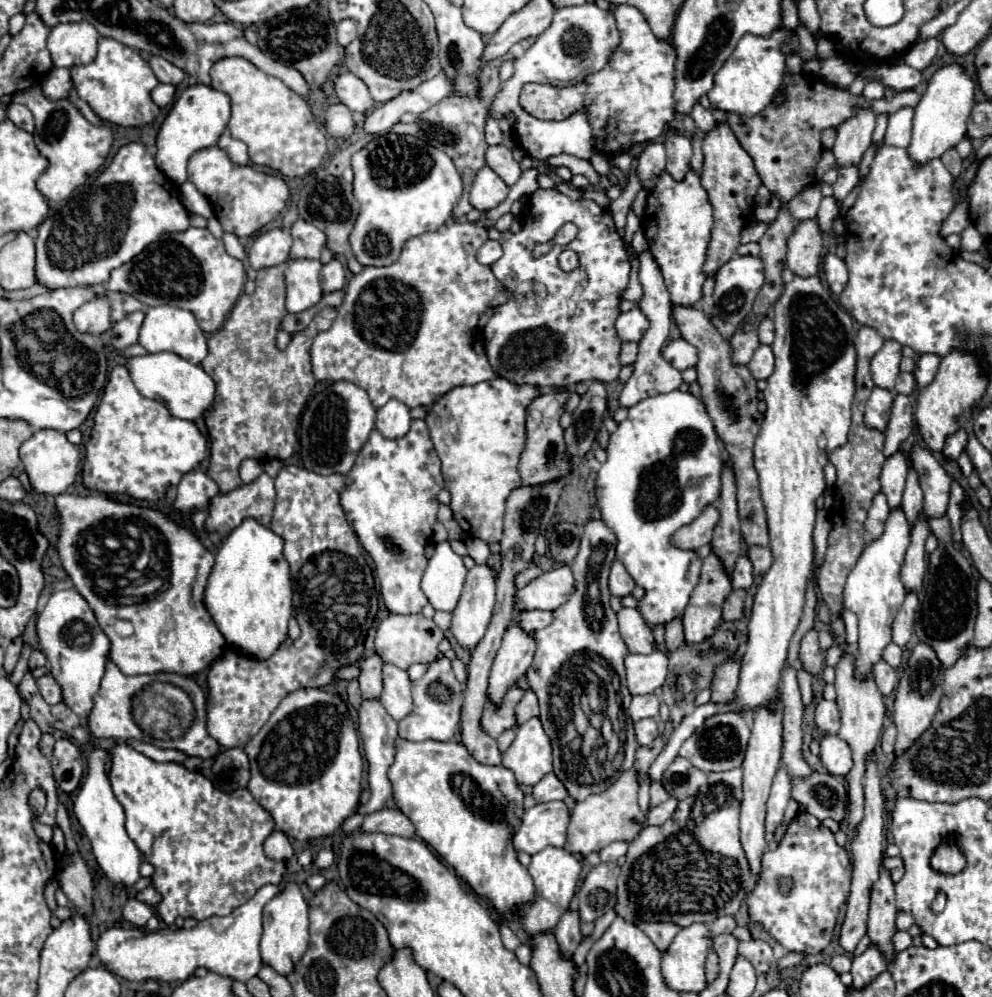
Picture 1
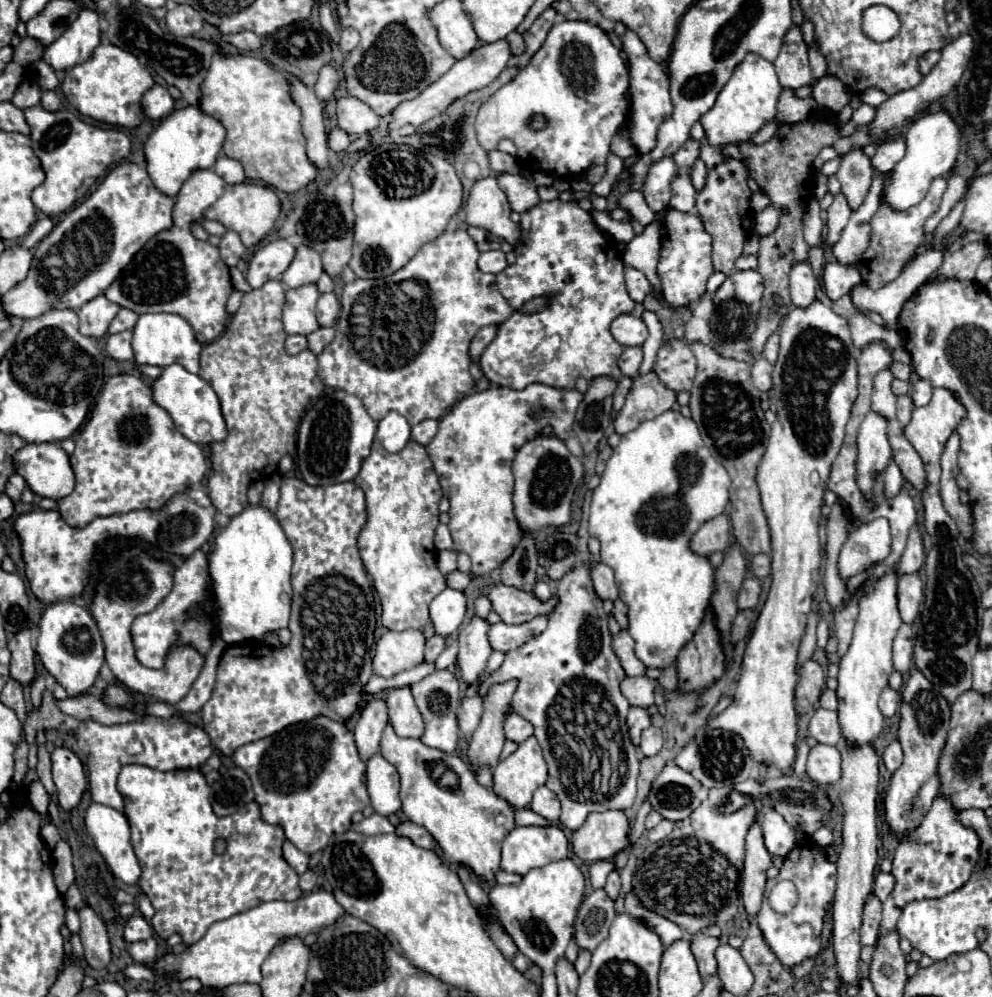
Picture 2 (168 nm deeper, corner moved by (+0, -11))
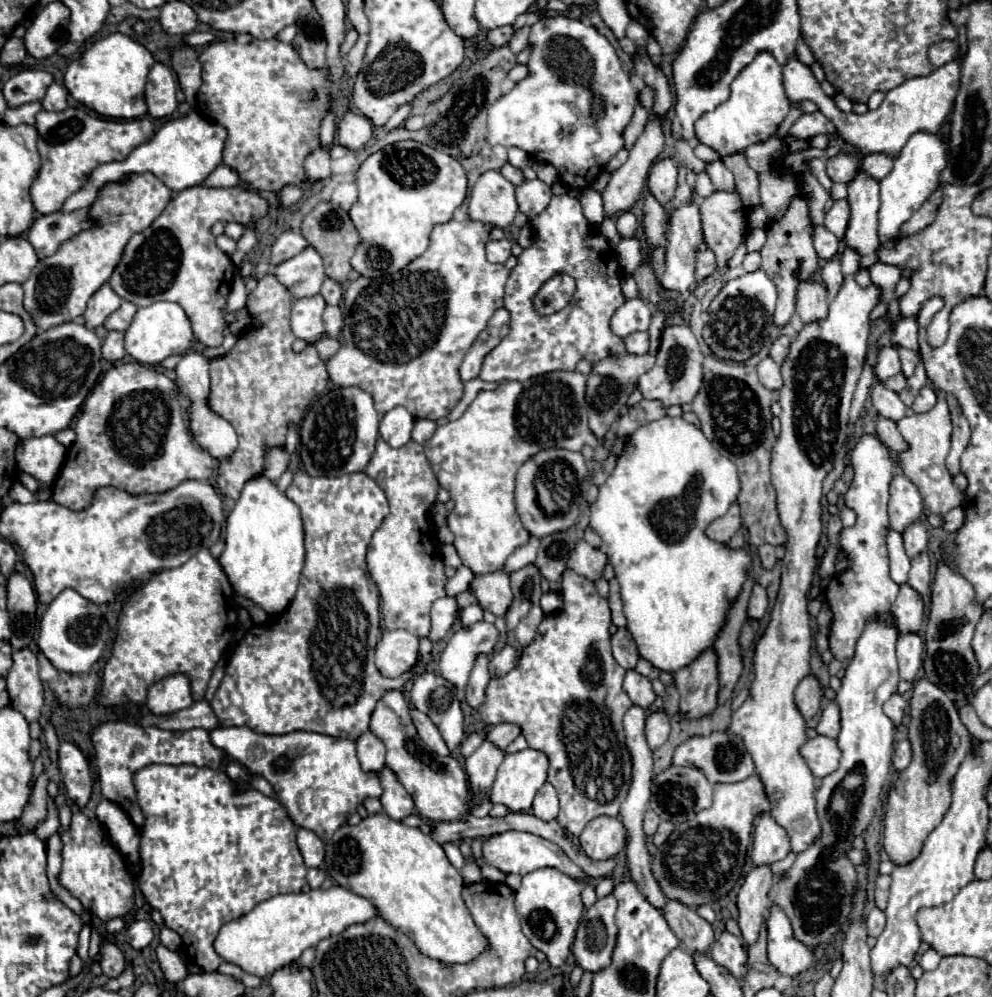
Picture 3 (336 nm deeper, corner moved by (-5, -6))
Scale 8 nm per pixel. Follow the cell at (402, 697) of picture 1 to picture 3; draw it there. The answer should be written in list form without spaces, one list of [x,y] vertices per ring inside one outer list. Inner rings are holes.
[[[411,706],[409,714],[411,714],[411,720],[413,720],[413,724],[415,724],[417,734],[421,736],[421,740],[425,740],[425,744],[427,744],[433,752],[437,752],[437,754],[441,754],[441,756],[447,756],[447,754],[449,754],[449,748],[445,746],[445,742],[443,742],[439,730],[437,730],[437,726],[431,722],[431,718],[429,718],[425,712],[419,712],[415,706]]]

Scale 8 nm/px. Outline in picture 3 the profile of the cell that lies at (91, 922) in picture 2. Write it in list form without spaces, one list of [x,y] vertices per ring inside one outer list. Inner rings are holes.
[[[103,938],[101,940],[101,950],[99,950],[99,956],[101,956],[101,968],[103,968],[103,974],[109,976],[109,978],[115,978],[123,972],[125,968],[125,958],[123,958],[123,952],[117,948],[117,944],[109,938]]]

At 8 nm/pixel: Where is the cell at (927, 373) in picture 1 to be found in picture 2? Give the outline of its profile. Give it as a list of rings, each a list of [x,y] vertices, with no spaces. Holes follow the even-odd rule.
[[[918,379],[912,385],[912,401],[914,401],[914,405],[924,407],[924,405],[928,405],[930,397],[932,397],[932,385],[928,381],[924,381],[924,379]]]

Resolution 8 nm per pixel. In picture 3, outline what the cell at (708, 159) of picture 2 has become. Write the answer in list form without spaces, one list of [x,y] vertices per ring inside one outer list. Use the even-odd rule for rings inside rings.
[[[715,160],[707,164],[707,174],[711,178],[711,182],[715,184],[715,188],[735,188],[735,180],[731,170],[723,164],[723,160]]]

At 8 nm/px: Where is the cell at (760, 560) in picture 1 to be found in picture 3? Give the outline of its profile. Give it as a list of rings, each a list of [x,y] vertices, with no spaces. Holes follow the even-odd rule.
[[[771,544],[759,546],[759,560],[761,560],[763,568],[773,568],[773,566],[777,564],[777,558],[775,558],[775,546],[771,546]]]

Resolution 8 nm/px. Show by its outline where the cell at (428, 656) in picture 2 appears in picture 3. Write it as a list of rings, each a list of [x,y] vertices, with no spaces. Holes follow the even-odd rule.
[[[295,472],[291,486],[285,492],[289,496],[289,500],[293,500],[299,510],[301,510],[301,520],[303,520],[303,530],[305,530],[305,566],[301,572],[301,580],[299,580],[299,588],[297,588],[297,596],[295,600],[289,604],[289,608],[279,614],[279,618],[271,618],[267,624],[259,626],[253,624],[247,634],[243,636],[243,640],[237,644],[237,648],[233,650],[233,656],[225,668],[225,676],[211,700],[211,708],[219,720],[219,726],[247,726],[257,734],[289,734],[295,730],[311,730],[311,732],[319,732],[319,734],[329,734],[329,736],[341,736],[341,738],[349,738],[349,740],[357,740],[357,736],[361,732],[365,732],[369,728],[369,720],[371,720],[371,712],[375,710],[377,702],[389,692],[389,690],[401,690],[409,680],[413,680],[415,676],[419,676],[421,672],[427,670],[429,662],[433,660],[433,654],[425,654],[417,660],[417,664],[413,668],[409,668],[405,674],[401,674],[399,678],[387,678],[383,676],[377,668],[375,668],[375,646],[381,634],[379,628],[379,590],[375,586],[375,582],[371,580],[369,572],[367,572],[367,564],[365,564],[365,552],[369,546],[369,540],[373,536],[373,532],[379,528],[381,520],[389,514],[389,504],[387,498],[383,494],[383,490],[365,474],[365,472],[355,472],[355,474],[345,474],[345,476],[337,476],[337,478],[327,478],[327,476],[319,476],[313,478],[307,472]]]

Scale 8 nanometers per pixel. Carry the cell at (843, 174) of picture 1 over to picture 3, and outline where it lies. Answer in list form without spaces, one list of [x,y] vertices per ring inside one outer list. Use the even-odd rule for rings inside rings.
[[[835,200],[833,206],[831,206],[831,210],[825,214],[825,226],[839,240],[843,240],[847,224],[849,224],[849,202],[847,200]]]

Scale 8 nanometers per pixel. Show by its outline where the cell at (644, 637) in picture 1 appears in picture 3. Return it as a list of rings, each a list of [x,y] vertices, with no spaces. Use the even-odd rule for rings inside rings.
[[[619,628],[613,634],[613,658],[617,664],[621,664],[625,670],[633,670],[639,662],[639,652],[637,646],[629,634],[627,628]]]

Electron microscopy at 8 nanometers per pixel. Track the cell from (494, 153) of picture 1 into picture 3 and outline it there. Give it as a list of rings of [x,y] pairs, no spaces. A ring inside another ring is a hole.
[[[523,180],[517,186],[517,204],[523,214],[529,218],[543,212],[551,200],[551,188],[541,180]]]

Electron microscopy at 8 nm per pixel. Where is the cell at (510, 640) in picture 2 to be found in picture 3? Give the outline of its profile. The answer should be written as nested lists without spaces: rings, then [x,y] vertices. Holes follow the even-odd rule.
[[[485,620],[473,624],[471,628],[459,628],[447,642],[447,648],[441,652],[441,676],[455,684],[457,690],[465,690],[469,672],[473,668],[473,658],[477,656],[477,652],[491,654],[497,640],[499,630],[495,628],[495,624],[489,624]]]

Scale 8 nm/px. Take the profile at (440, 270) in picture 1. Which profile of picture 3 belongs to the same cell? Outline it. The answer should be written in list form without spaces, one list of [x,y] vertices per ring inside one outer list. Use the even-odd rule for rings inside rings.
[[[449,220],[449,222],[439,224],[439,226],[433,228],[433,232],[431,232],[431,244],[425,250],[425,254],[421,254],[419,258],[415,258],[401,272],[389,274],[389,276],[381,276],[381,278],[359,276],[357,280],[353,280],[349,284],[349,288],[345,290],[345,294],[343,294],[343,318],[345,318],[345,326],[343,326],[343,332],[339,336],[341,348],[337,350],[337,354],[331,360],[327,360],[329,378],[335,384],[339,384],[339,386],[357,386],[357,388],[369,392],[371,398],[373,398],[373,402],[375,402],[375,406],[377,406],[379,416],[383,416],[385,412],[389,412],[395,406],[405,406],[411,412],[413,418],[427,418],[427,420],[445,418],[455,408],[455,404],[461,400],[461,396],[463,396],[463,382],[459,378],[461,360],[465,358],[469,346],[473,344],[473,340],[477,338],[477,334],[485,328],[485,324],[489,322],[489,318],[493,316],[493,312],[499,310],[499,308],[503,308],[503,288],[505,288],[507,276],[509,276],[509,270],[503,264],[491,264],[491,262],[487,262],[487,258],[485,258],[485,244],[487,244],[487,240],[489,240],[489,232],[485,230],[485,226],[481,222],[475,222],[475,220],[465,220],[465,222]]]

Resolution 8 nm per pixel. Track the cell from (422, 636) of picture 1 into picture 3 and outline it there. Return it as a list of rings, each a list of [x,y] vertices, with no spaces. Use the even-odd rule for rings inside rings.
[[[387,630],[377,644],[375,664],[387,678],[397,678],[409,670],[419,656],[419,638],[407,630]]]

